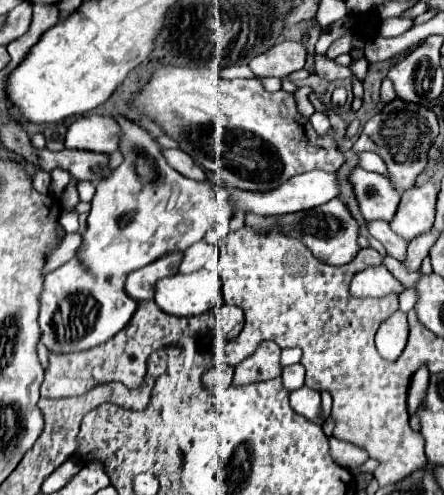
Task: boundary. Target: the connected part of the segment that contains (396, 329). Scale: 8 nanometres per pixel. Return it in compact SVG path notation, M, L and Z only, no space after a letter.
M395 311L389 319L385 319L377 331L375 343L379 355L391 355L399 357L407 343L407 315L401 311Z

